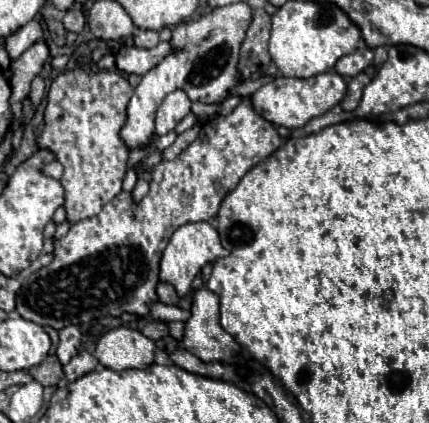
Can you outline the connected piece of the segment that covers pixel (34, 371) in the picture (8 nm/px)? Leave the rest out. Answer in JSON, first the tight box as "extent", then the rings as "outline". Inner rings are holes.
{"extent":[30,356,64,386],"outline":[[[48,356],[42,364],[30,368],[30,374],[34,376],[36,382],[40,382],[42,386],[56,386],[64,374],[62,374],[62,364],[56,356]]]}

